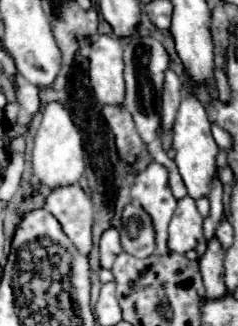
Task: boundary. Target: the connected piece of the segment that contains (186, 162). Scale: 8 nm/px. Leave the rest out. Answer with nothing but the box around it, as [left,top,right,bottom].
[173,93,219,199]

